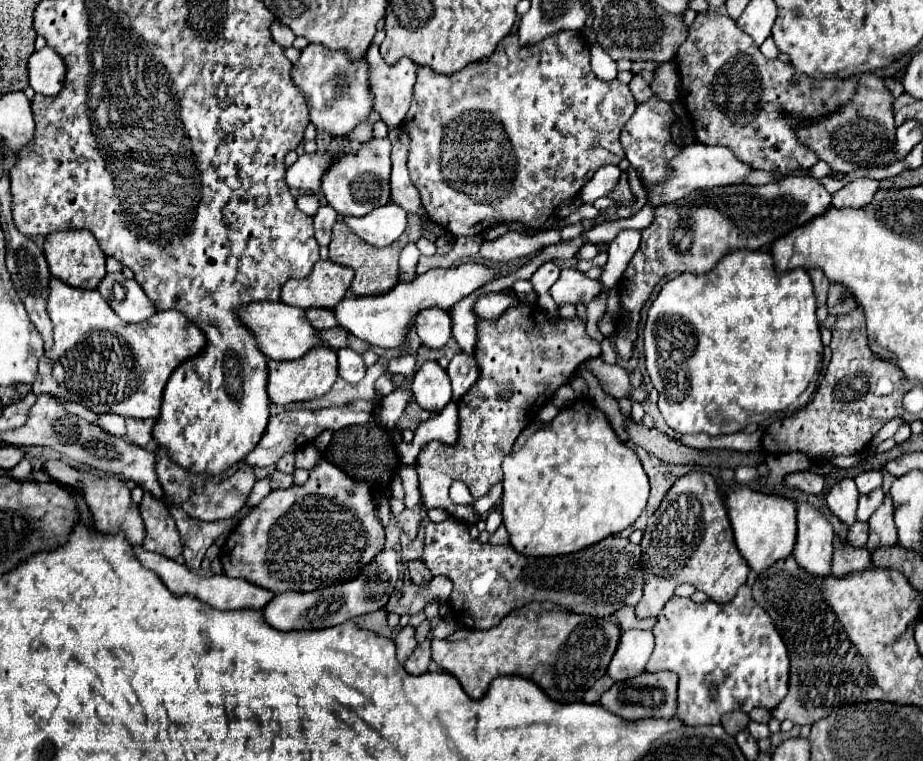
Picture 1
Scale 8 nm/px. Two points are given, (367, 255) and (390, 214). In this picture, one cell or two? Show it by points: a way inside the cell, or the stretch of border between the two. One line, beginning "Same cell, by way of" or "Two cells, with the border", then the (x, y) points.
Two cells, with the border (351, 228), (352, 232), (355, 232), (364, 242), (372, 246), (385, 248), (395, 244), (396, 240), (399, 240), (401, 235), (407, 230), (407, 213)

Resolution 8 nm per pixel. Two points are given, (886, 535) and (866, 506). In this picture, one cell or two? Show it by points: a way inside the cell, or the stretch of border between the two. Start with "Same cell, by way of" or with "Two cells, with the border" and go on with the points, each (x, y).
Two cells, with the border (868, 523), (872, 514), (875, 514), (876, 510), (884, 503), (885, 494)

